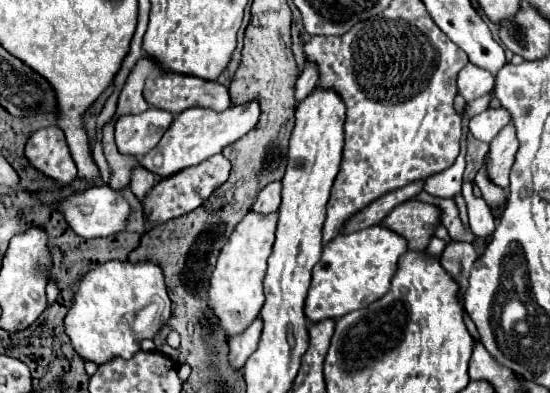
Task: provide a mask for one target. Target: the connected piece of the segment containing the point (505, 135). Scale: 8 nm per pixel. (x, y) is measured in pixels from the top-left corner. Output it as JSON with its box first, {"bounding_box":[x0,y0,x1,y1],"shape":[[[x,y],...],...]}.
{"bounding_box":[485,124,519,188],"shape":[[[513,124],[505,126],[495,140],[491,140],[489,144],[489,154],[487,154],[487,164],[485,164],[485,172],[489,176],[489,180],[501,188],[507,188],[509,184],[509,172],[511,166],[515,162],[515,152],[519,148],[519,142],[515,138],[515,128]]]}

